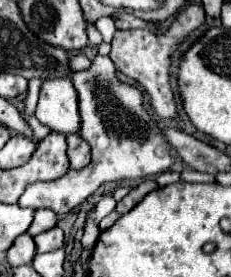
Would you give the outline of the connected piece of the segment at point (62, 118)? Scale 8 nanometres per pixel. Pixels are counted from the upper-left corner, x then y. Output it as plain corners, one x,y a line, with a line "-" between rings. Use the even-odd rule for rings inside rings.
69,78
43,82
35,116
51,130
65,134
79,132
77,92

